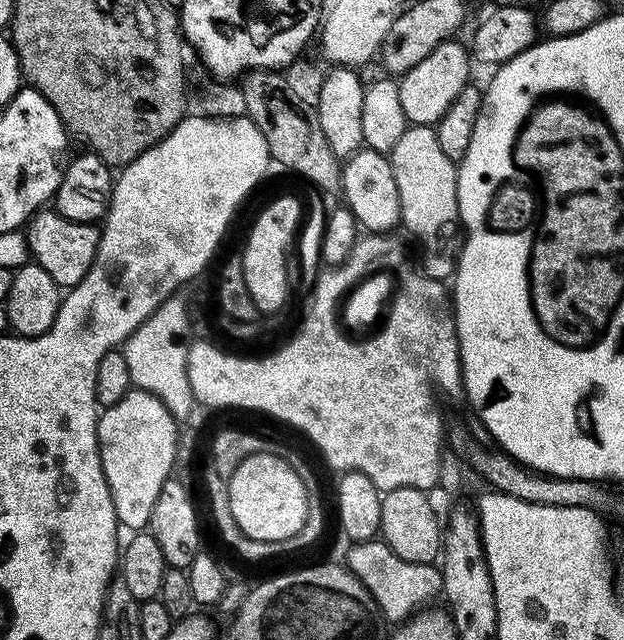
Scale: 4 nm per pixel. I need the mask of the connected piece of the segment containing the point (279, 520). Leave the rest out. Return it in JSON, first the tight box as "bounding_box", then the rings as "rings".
{"bounding_box":[229,453,308,540],"rings":[[[268,453],[244,459],[229,482],[232,516],[240,531],[253,540],[288,540],[304,527],[308,515],[306,489],[286,460]]]}

